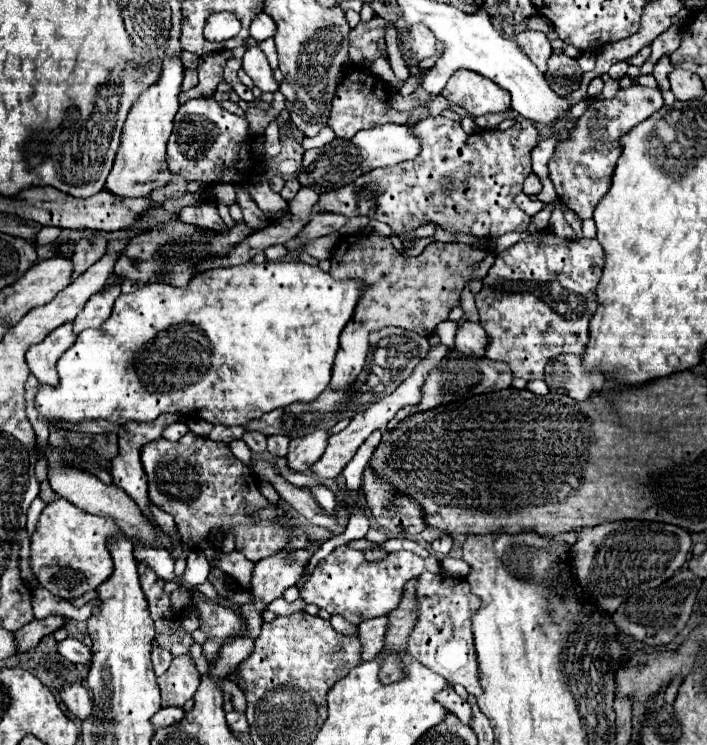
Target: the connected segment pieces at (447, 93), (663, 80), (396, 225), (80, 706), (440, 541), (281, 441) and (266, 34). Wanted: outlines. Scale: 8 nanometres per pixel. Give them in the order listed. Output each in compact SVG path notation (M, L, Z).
M458 70L450 76L442 90L442 96L464 108L472 116L496 114L510 110L508 90L496 86L496 82L480 76L472 70Z
M662 56L658 62L656 62L656 66L654 66L654 78L658 80L658 86L664 90L666 86L668 86L668 74L672 72L672 68L670 68L670 60L668 60L668 56Z
M428 116L410 128L420 138L420 154L414 160L372 170L344 188L322 194L312 212L328 210L348 218L376 218L386 222L396 236L402 230L422 226L424 218L440 224L448 232L466 232L490 240L528 228L530 216L514 204L514 196L532 172L530 150L538 144L538 132L530 120L520 118L514 128L504 132L482 130L466 134L456 120Z
M82 684L64 686L60 696L62 696L62 702L66 704L66 708L80 720L86 720L94 710L94 702L90 698L90 692Z
M440 536L440 538L436 538L436 540L432 542L434 554L446 556L446 554L450 552L450 548L452 548L452 538L450 538L450 536Z
M276 434L268 436L268 452L274 456L286 456L288 442L290 442L290 438L286 438L286 436L276 436Z
M260 12L252 24L250 24L250 36L256 40L256 42L262 42L266 38L272 38L276 32L276 24L274 20L266 14L266 12Z

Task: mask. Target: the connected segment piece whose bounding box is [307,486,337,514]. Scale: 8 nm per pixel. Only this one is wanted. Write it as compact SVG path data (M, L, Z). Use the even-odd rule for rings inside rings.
M315 486L314 488L307 488L311 490L319 506L325 511L326 514L331 514L336 509L336 497L332 491L328 491L325 486Z

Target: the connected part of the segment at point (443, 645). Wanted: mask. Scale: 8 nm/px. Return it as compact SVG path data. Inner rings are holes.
M422 574L416 584L416 602L420 606L418 620L408 636L408 652L416 656L424 666L444 676L450 684L462 684L472 696L482 696L478 658L472 636L472 616L478 612L482 600L470 592L464 578L448 574Z

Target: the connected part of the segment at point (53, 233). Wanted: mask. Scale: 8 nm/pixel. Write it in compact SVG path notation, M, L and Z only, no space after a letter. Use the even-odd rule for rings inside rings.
M42 227L37 234L34 243L36 245L46 245L53 243L59 236L60 229L58 227Z

